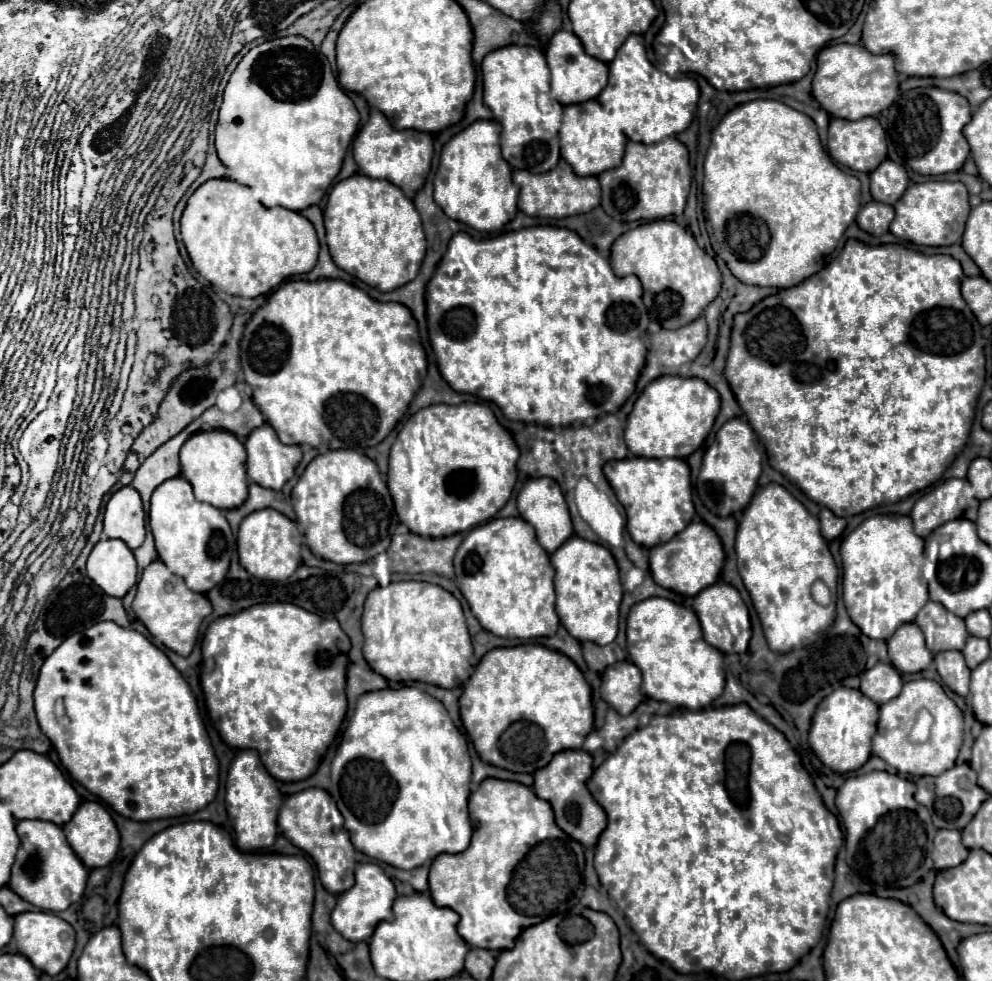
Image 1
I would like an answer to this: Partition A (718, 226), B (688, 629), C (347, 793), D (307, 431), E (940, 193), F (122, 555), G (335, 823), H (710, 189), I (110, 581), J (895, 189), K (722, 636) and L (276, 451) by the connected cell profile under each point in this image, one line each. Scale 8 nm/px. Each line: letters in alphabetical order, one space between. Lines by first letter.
A H
B
C
D
E
F I
G
J
K
L

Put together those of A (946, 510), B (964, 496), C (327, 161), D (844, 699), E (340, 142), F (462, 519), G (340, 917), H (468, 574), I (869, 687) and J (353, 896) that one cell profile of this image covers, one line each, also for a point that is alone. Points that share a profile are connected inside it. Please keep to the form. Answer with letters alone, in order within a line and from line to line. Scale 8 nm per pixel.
A B
C E
D
F
G J
H
I

